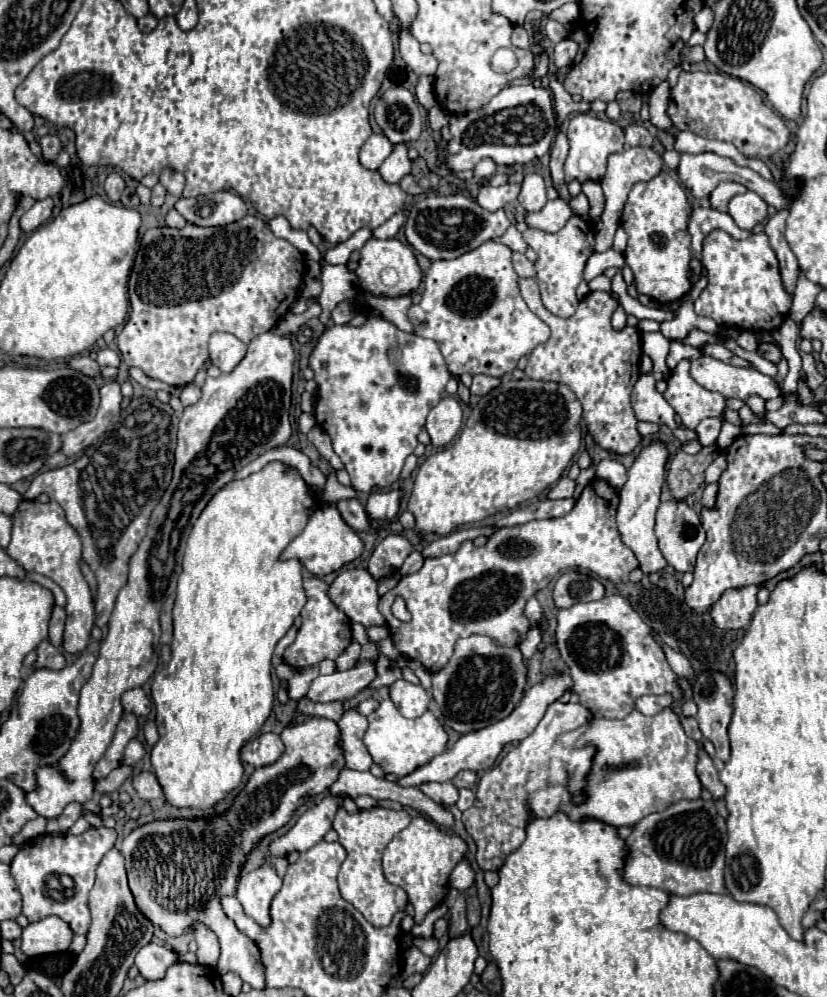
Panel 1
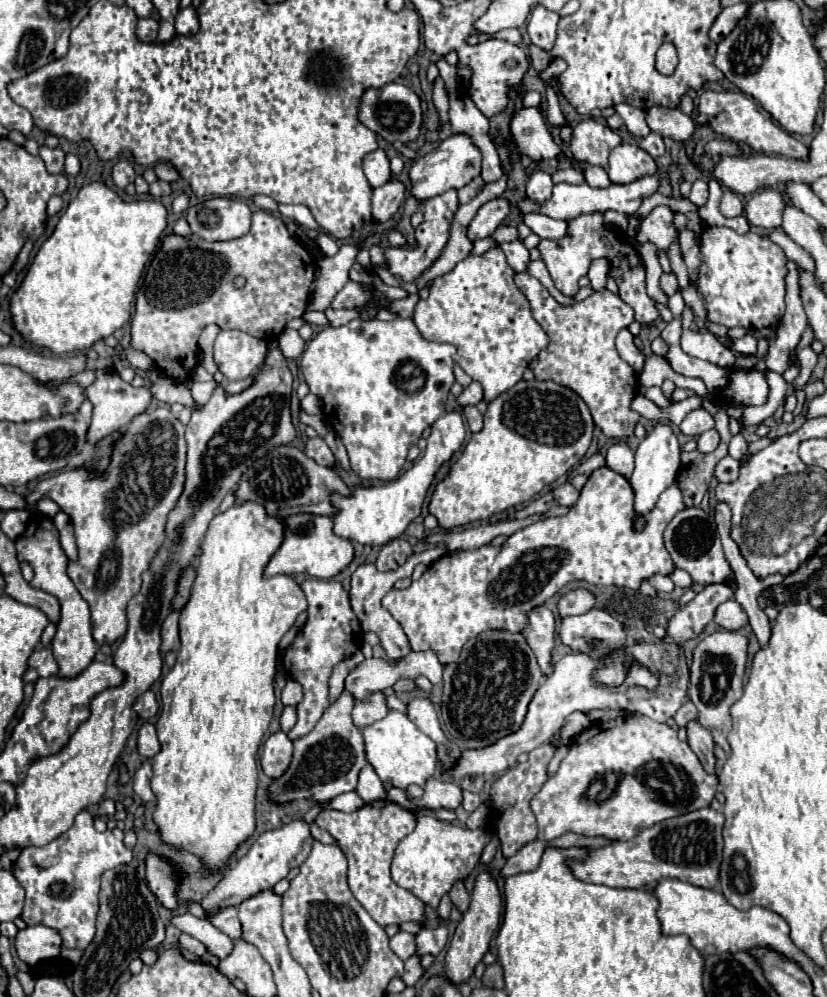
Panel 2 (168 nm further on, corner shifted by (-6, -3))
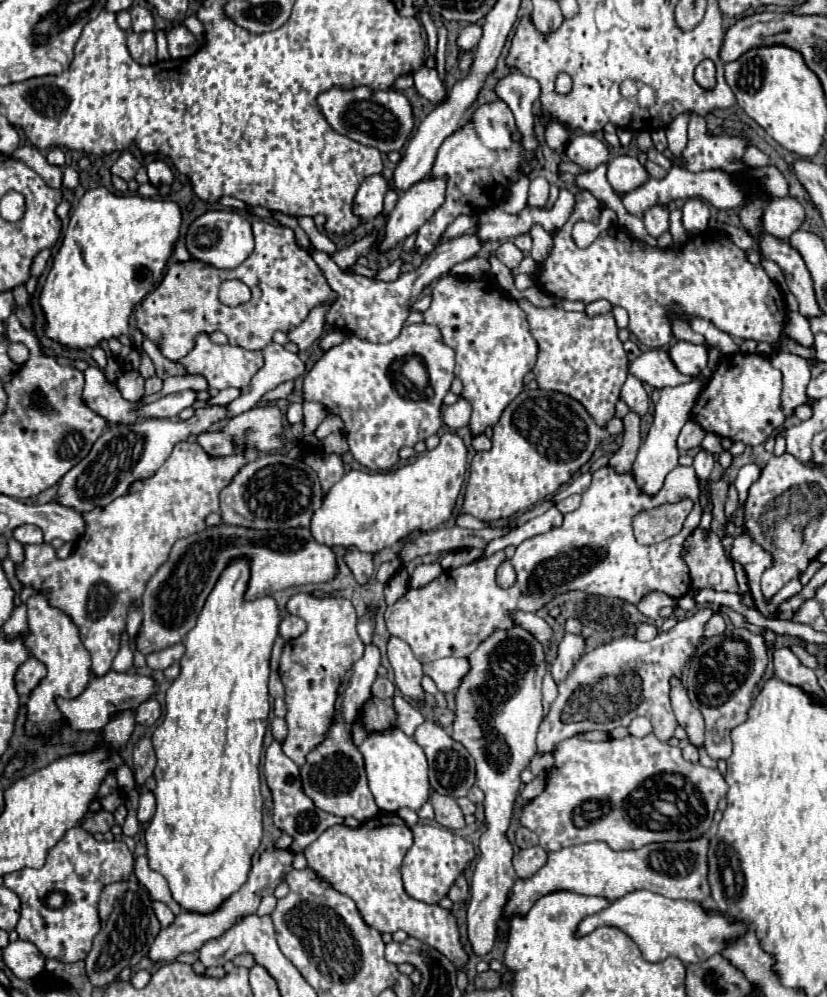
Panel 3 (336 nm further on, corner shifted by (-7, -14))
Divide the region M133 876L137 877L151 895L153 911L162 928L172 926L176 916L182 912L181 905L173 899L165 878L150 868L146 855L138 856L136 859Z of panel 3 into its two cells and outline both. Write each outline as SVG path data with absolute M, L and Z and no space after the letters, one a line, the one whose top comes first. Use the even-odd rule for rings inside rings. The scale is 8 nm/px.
M146 855L138 856L136 859L133 876L137 877L140 884L147 888L152 901L163 902L175 916L182 912L181 905L178 905L171 895L169 883L156 870L150 868L149 859L146 858Z
M152 901L153 911L155 912L159 923L161 923L162 928L167 928L173 925L173 921L176 916L173 912L165 905L163 902Z

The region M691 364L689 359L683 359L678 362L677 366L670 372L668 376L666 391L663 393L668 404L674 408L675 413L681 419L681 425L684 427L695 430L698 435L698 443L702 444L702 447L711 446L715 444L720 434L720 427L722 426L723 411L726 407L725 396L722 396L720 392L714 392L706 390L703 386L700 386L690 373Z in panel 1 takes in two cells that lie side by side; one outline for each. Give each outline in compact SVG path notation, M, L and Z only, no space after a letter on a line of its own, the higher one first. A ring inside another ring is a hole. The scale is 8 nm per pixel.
M680 360L666 379L668 388L663 396L674 408L675 413L678 413L681 419L680 424L695 430L705 418L723 417L727 398L720 392L706 390L700 386L692 378L690 370L690 360Z
M710 417L705 418L695 428L695 432L698 435L698 443L702 444L702 447L711 446L715 444L720 434L720 427L724 422L723 417Z

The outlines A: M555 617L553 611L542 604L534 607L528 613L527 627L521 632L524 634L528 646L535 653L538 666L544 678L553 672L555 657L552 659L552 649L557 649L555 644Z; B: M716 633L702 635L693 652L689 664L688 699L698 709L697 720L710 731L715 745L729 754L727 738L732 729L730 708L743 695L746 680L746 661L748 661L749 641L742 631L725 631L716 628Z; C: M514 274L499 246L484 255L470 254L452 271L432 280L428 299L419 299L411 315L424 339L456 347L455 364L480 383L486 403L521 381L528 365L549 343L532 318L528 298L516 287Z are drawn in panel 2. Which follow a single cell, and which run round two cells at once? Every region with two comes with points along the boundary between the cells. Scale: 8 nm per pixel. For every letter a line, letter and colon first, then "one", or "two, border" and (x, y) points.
A: one
B: one
C: one

